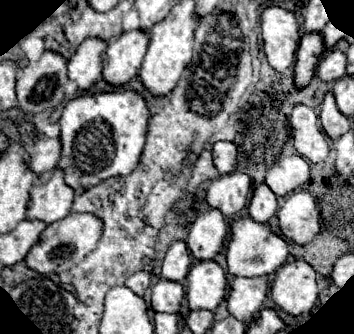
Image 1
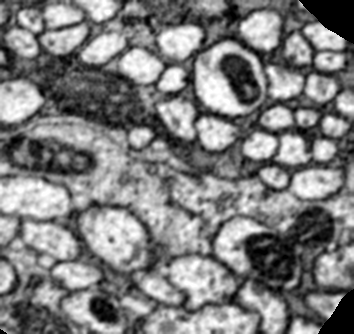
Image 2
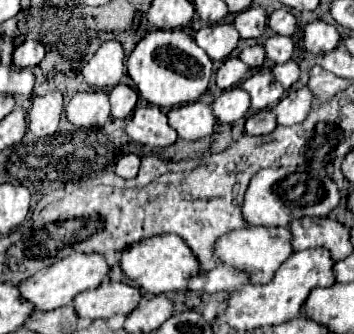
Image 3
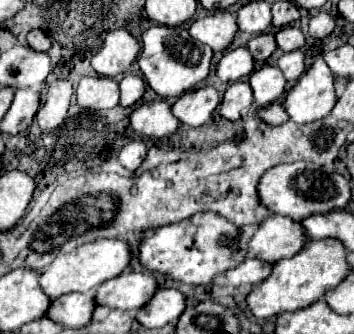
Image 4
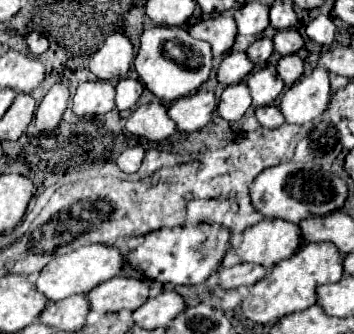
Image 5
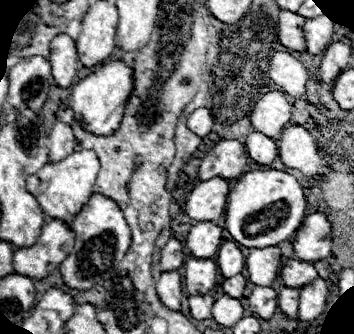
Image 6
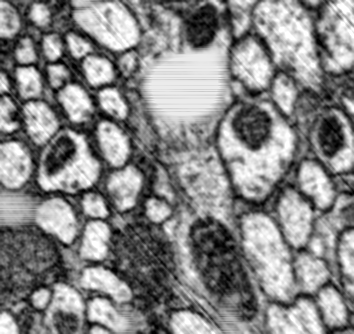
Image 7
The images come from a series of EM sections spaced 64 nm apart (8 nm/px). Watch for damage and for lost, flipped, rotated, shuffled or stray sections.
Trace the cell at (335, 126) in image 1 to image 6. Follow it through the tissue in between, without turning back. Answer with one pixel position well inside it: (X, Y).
(289, 32)

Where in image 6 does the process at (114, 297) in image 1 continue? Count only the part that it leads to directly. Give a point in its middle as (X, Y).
(168, 289)

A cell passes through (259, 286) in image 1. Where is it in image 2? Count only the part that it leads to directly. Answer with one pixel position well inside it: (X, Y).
(285, 84)

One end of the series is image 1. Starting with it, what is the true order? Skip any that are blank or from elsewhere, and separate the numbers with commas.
1, 7, 4, 5, 2, 3, 6

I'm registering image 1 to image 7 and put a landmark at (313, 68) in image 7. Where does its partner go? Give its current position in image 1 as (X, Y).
(10, 144)

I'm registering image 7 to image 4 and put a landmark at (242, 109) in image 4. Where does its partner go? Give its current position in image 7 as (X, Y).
(122, 99)

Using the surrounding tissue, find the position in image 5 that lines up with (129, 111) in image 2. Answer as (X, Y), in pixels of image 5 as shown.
(106, 148)

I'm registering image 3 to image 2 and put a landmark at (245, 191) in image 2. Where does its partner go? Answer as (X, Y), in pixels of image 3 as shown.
(247, 149)

